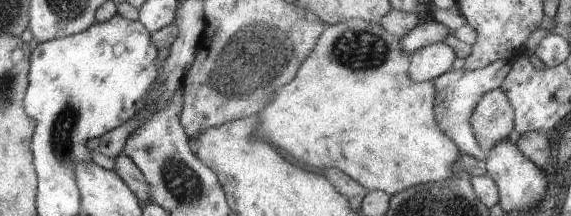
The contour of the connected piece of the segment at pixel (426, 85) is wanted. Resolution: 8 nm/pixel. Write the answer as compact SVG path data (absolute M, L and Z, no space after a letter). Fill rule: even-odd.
M359 18L350 19L344 22L328 25L324 35L317 41L313 54L301 65L297 76L288 85L284 85L277 90L277 96L274 101L270 101L270 105L266 105L262 112L257 115L261 118L262 127L258 129L258 137L262 137L264 141L268 141L270 145L274 145L277 149L282 149L284 153L292 155L298 163L302 163L304 167L313 171L324 171L326 169L340 169L343 173L352 177L354 181L358 181L368 191L381 190L393 197L396 193L414 188L418 185L426 185L428 183L439 183L442 181L451 181L452 178L472 179L474 176L484 176L486 171L476 171L477 167L470 169L456 170L456 163L462 157L462 151L458 149L458 145L441 130L438 126L437 113L435 105L437 99L437 89L434 81L416 82L409 77L409 61L410 55L405 53L401 41L394 35L385 31L378 23L366 22Z

